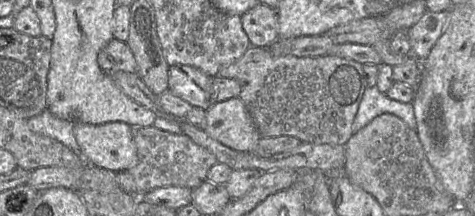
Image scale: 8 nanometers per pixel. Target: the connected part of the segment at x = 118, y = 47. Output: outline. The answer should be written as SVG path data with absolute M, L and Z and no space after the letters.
M112 38L99 52L97 58L101 70L107 75L118 71L138 73L134 56L126 42Z

